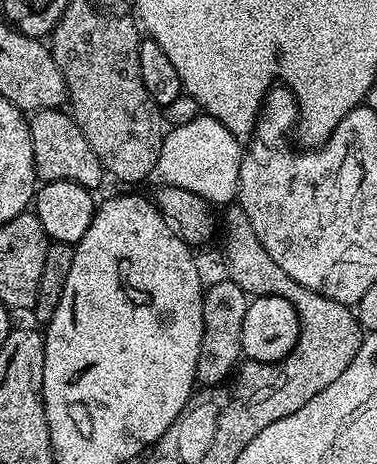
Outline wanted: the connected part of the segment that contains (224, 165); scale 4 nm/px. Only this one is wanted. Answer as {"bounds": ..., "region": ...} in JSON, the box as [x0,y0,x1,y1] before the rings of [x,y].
{"bounds":[153,112,245,208],"region":[[[199,112],[196,118],[183,122],[166,131],[161,144],[161,156],[157,156],[157,164],[153,175],[156,183],[165,186],[185,188],[188,192],[197,192],[206,202],[223,208],[234,203],[239,196],[239,177],[241,176],[241,160],[245,153],[240,139],[236,138],[221,120]]]}

